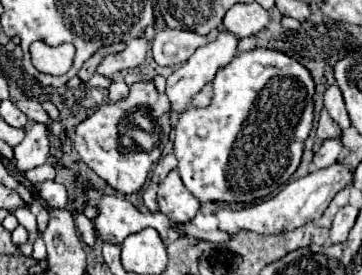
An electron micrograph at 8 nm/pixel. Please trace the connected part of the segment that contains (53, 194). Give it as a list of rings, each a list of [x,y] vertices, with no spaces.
[[[46,181],[46,183],[42,183],[38,195],[40,195],[40,199],[44,199],[44,201],[48,203],[48,207],[58,207],[58,209],[62,209],[62,207],[66,205],[66,201],[68,201],[66,189],[64,189],[60,183],[56,183],[56,181]]]

